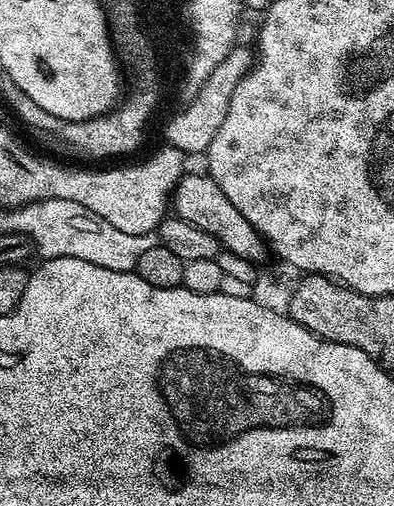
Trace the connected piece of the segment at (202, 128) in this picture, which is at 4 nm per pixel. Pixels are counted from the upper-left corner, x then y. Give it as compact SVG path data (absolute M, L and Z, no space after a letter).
M239 43L231 53L224 55L224 63L220 63L220 67L216 67L216 71L208 75L204 87L200 87L197 95L182 107L186 109L180 110L167 123L165 144L169 148L178 149L183 155L205 154L209 150L212 139L216 139L216 131L220 131L220 123L224 123L224 115L228 115L228 103L232 99L232 91L236 91L240 79L244 79L246 72L255 64L255 54L251 50L249 53L244 45Z

